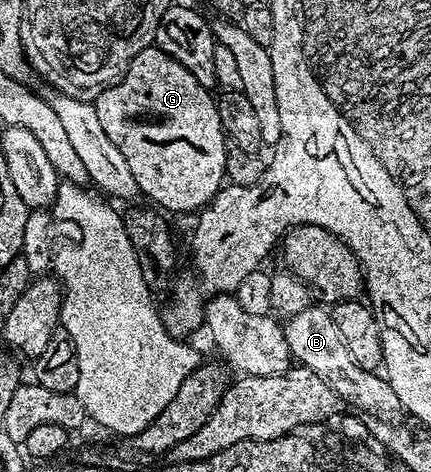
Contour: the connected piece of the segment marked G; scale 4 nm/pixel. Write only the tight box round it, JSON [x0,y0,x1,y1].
[94,45,229,212]

